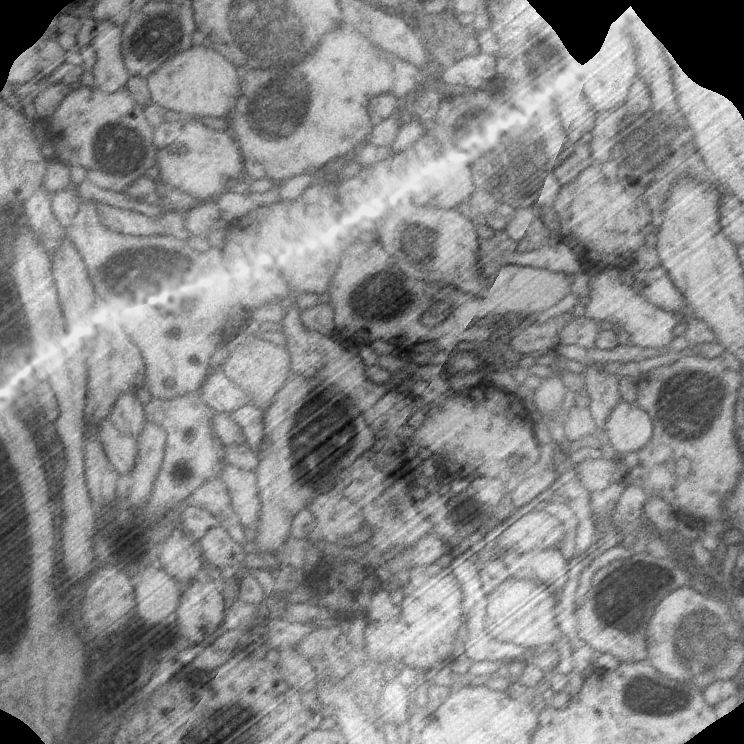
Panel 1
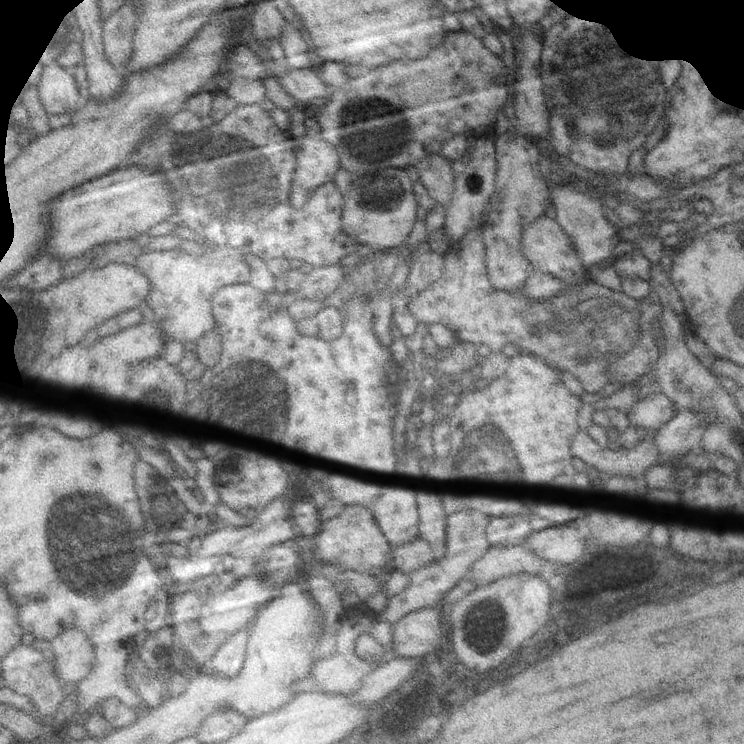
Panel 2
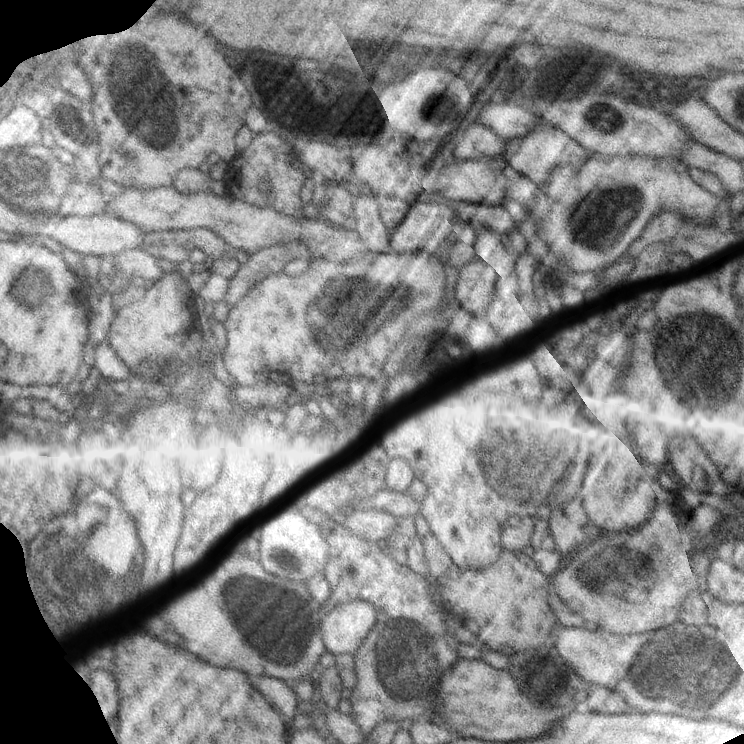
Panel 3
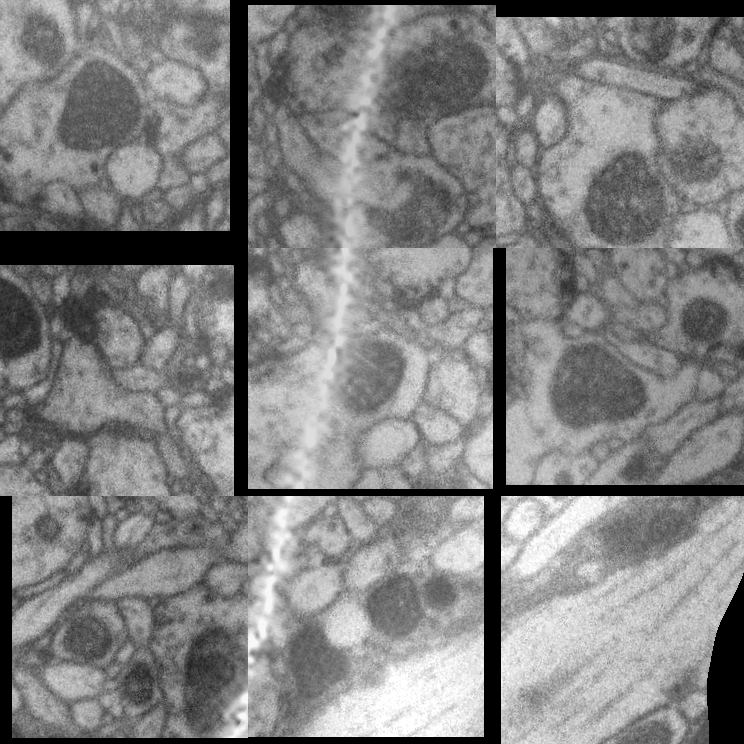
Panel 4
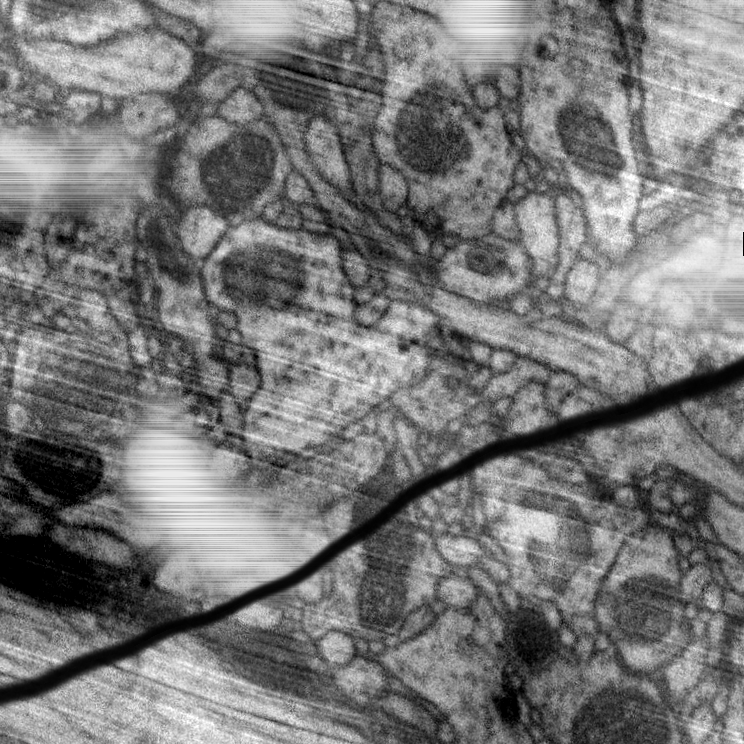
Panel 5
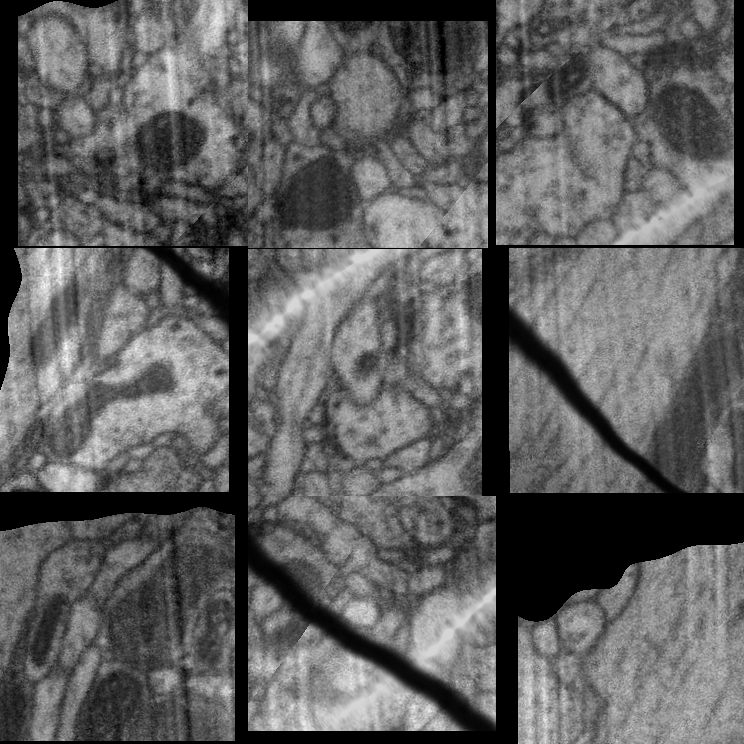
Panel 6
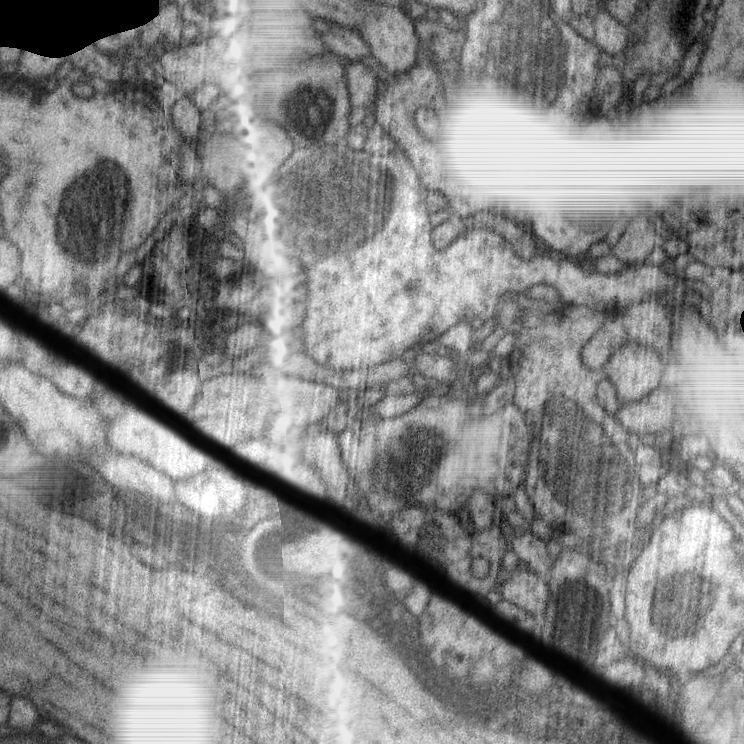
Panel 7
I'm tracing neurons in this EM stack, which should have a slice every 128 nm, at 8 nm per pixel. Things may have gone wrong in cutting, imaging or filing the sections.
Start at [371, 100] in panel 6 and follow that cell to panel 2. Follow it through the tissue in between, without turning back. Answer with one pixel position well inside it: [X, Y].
[353, 539]

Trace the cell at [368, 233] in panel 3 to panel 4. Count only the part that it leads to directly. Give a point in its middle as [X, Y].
[361, 530]

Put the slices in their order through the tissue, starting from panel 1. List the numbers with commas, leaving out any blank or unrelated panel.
1, 4, 3, 2, 7, 5, 6

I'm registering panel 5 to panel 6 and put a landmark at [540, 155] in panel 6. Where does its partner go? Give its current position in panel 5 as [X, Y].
[263, 316]

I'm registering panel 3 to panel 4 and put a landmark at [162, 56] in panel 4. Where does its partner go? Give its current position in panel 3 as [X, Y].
[358, 647]

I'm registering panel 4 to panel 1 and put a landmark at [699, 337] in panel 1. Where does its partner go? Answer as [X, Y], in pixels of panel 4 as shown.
[143, 57]

